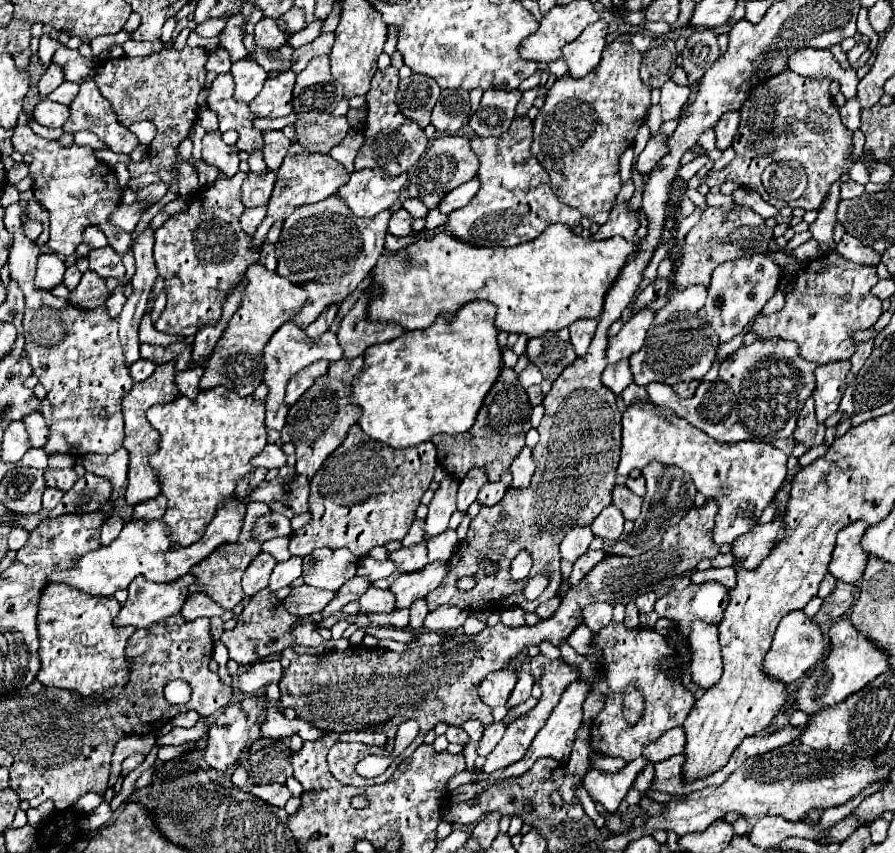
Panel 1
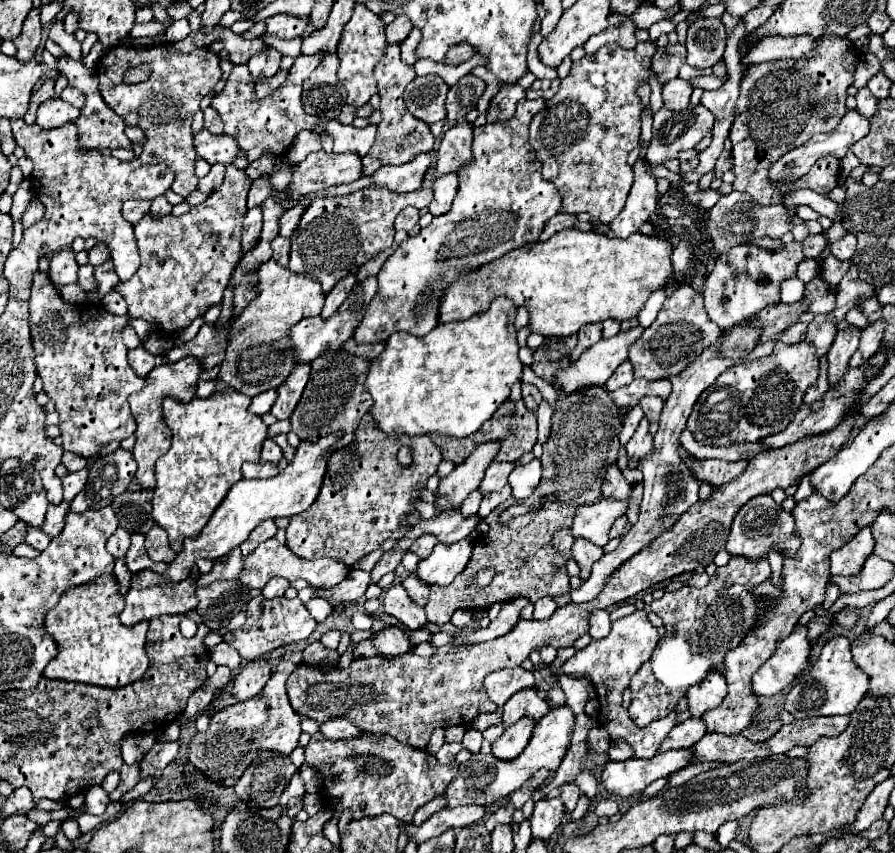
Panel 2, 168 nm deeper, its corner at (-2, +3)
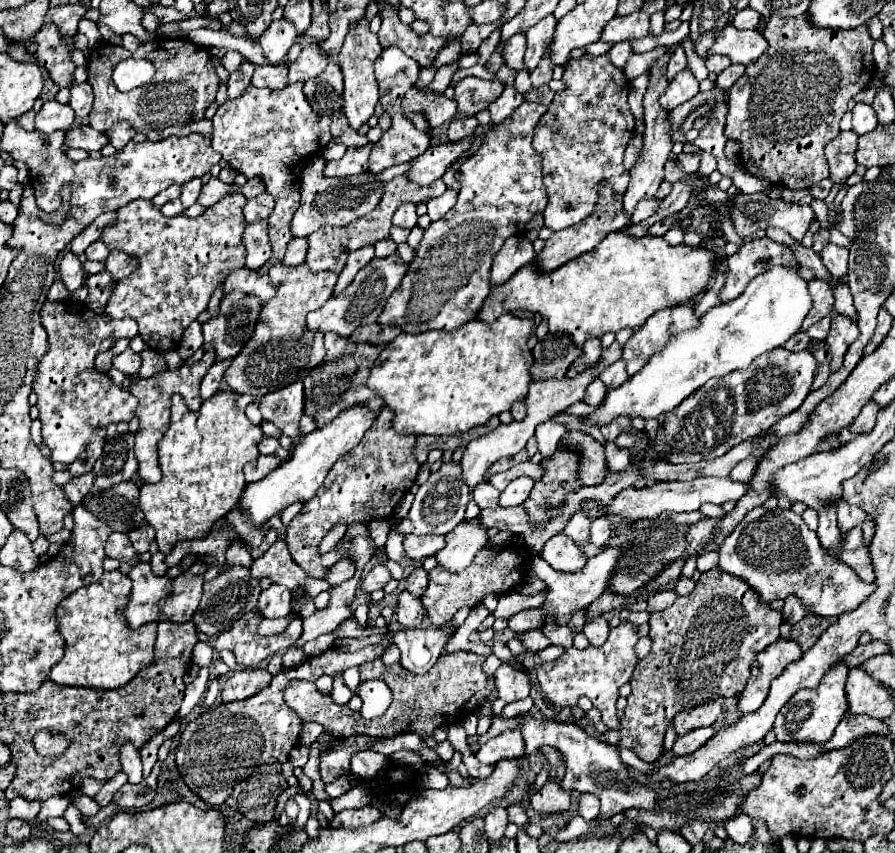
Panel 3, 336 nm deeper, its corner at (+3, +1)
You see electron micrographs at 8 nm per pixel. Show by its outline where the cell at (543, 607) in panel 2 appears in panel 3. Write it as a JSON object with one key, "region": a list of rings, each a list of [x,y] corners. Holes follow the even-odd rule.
{"region":[[[529,608],[529,610],[521,610],[517,612],[511,620],[509,620],[509,628],[513,632],[523,632],[523,630],[535,630],[539,628],[543,622],[543,610],[541,608]]]}

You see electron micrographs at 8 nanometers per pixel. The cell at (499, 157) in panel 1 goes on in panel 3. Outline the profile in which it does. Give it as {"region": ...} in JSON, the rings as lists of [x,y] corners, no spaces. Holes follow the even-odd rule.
{"region":[[[525,100],[517,110],[513,110],[513,114],[511,114],[505,122],[491,126],[489,132],[487,132],[485,138],[483,138],[481,148],[479,148],[471,158],[467,158],[467,160],[461,164],[461,170],[459,170],[459,184],[461,184],[461,188],[459,188],[457,204],[445,214],[445,218],[441,218],[441,220],[437,220],[437,222],[431,222],[429,228],[425,230],[423,240],[421,240],[421,244],[415,248],[415,256],[413,256],[413,260],[411,260],[409,266],[407,266],[407,272],[405,272],[405,278],[403,278],[401,286],[399,286],[397,290],[393,290],[393,294],[389,296],[389,300],[387,300],[385,308],[383,308],[383,312],[381,312],[379,318],[377,318],[377,322],[379,322],[381,326],[385,326],[385,324],[395,324],[395,326],[401,326],[403,332],[413,332],[413,334],[417,334],[417,332],[427,332],[427,330],[455,330],[457,326],[461,326],[461,324],[465,324],[465,322],[469,322],[469,320],[475,318],[475,312],[481,308],[481,302],[485,300],[485,296],[487,296],[489,290],[491,290],[489,274],[491,274],[493,256],[499,252],[499,248],[503,246],[503,242],[505,242],[509,236],[521,234],[521,232],[525,230],[527,222],[529,222],[537,212],[541,212],[541,210],[547,206],[547,194],[545,194],[545,186],[543,186],[543,182],[541,182],[541,156],[539,156],[539,154],[533,150],[533,146],[531,146],[533,128],[537,126],[537,122],[539,122],[539,118],[545,114],[545,110],[547,110],[547,106],[543,106],[543,104],[539,104],[539,102]]]}

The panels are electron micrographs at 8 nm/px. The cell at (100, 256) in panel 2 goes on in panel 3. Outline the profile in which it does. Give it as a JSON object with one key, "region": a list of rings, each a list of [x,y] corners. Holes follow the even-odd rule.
{"region":[[[97,240],[97,242],[93,242],[93,244],[85,250],[85,256],[87,256],[87,260],[99,260],[99,262],[105,262],[107,256],[109,256],[109,250],[105,248],[103,240]]]}

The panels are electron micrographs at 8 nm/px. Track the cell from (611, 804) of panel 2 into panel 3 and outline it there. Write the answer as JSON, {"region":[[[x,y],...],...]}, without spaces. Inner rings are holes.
{"region":[[[581,794],[579,814],[581,814],[585,820],[597,818],[597,816],[599,816],[599,798],[597,798],[595,794]]]}

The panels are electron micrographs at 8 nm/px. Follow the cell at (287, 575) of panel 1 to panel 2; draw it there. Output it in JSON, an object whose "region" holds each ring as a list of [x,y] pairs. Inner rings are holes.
{"region":[[[274,578],[274,580],[270,580],[264,588],[262,588],[262,596],[264,598],[276,598],[276,596],[284,596],[284,592],[288,590],[288,586],[290,586],[290,582],[288,580],[282,580],[282,578]]]}

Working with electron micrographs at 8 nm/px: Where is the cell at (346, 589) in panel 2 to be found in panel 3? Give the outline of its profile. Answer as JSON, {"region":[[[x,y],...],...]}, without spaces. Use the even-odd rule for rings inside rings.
{"region":[[[379,564],[379,566],[371,568],[371,570],[369,570],[369,574],[365,574],[365,576],[361,578],[359,590],[363,590],[363,592],[367,592],[367,594],[369,594],[369,592],[373,592],[373,590],[383,588],[389,580],[391,580],[389,570],[387,570],[383,564]]]}

